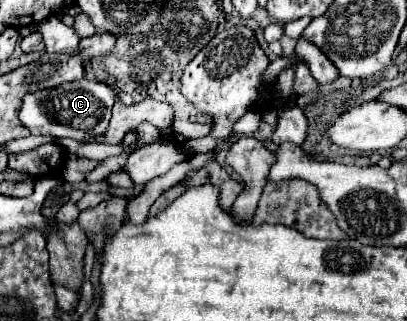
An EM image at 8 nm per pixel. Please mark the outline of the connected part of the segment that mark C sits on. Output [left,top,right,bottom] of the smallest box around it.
[19,81,115,143]

